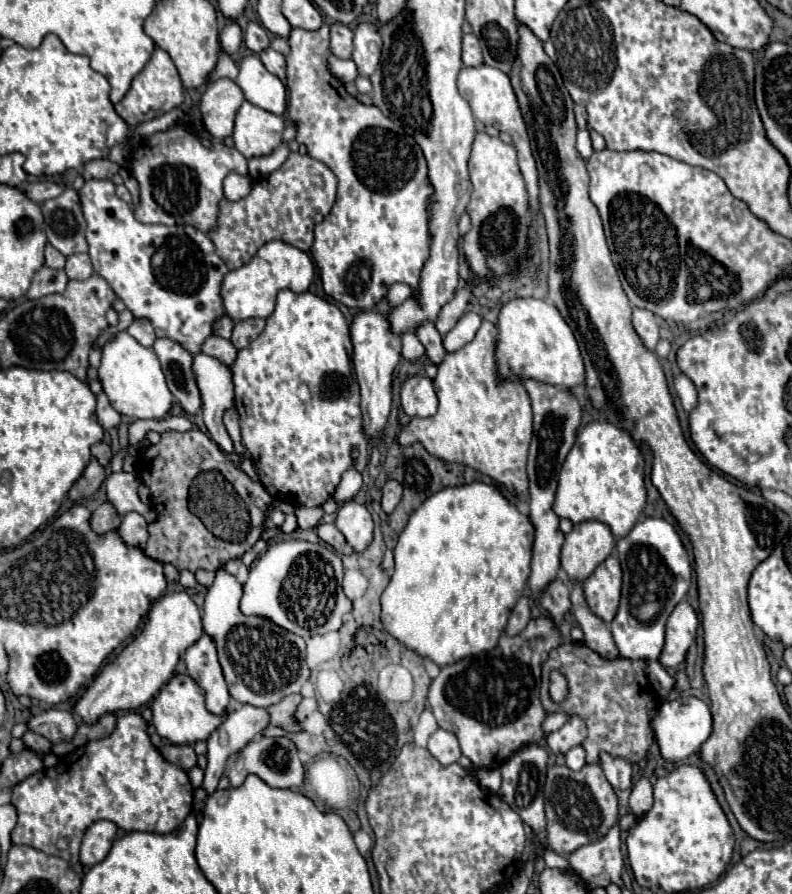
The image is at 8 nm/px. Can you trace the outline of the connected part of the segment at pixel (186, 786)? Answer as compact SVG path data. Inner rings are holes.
M129 711L129 713L119 715L117 727L109 737L89 741L87 745L77 747L75 751L61 757L61 761L55 767L37 771L35 775L31 775L25 781L21 781L19 785L15 785L11 803L15 805L17 815L19 815L17 825L11 833L11 841L17 845L19 843L29 845L47 855L57 855L73 865L79 861L79 845L81 845L83 831L91 823L101 821L101 819L113 821L117 827L121 827L125 831L171 833L173 829L177 829L183 823L183 819L193 809L193 785L181 767L167 763L161 757L161 753L153 747L153 743L149 741L147 725L145 725L143 717L139 713ZM61 835L69 839L67 851L59 851L55 845L57 837L61 837Z

